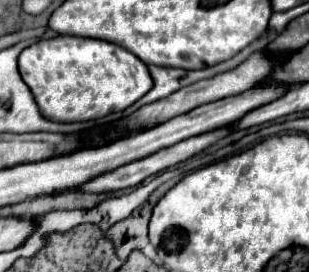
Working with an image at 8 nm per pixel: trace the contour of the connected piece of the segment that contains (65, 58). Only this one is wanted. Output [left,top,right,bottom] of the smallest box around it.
[19,35,153,121]

